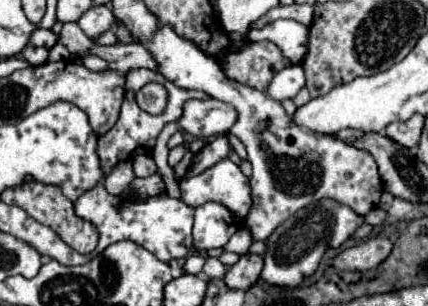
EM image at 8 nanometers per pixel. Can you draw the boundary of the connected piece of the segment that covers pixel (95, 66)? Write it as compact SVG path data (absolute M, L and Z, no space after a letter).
M85 55L81 61L89 71L107 71L109 69L107 61L101 57L95 57L95 55Z

